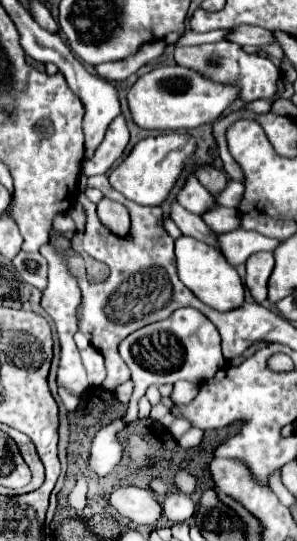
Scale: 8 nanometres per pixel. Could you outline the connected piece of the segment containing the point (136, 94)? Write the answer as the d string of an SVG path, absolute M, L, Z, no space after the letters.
M158 67L142 75L128 91L128 107L132 121L142 129L178 131L194 129L204 123L216 121L230 103L238 97L238 89L232 85L218 85L200 73L186 67Z

